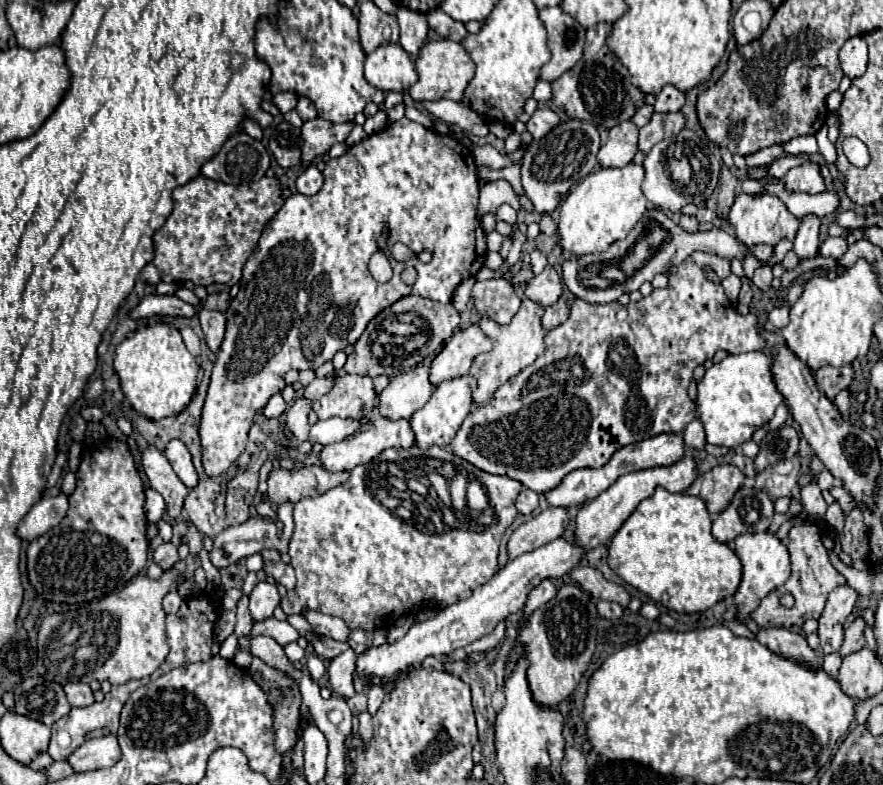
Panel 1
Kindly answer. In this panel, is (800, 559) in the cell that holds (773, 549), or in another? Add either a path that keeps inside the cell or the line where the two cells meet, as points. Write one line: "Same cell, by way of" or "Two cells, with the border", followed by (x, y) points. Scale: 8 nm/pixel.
Two cells, with the border (749, 618), (749, 614), (759, 606), (762, 599), (766, 598), (767, 594), (770, 594), (772, 591), (778, 590), (791, 575), (790, 552), (784, 541)

